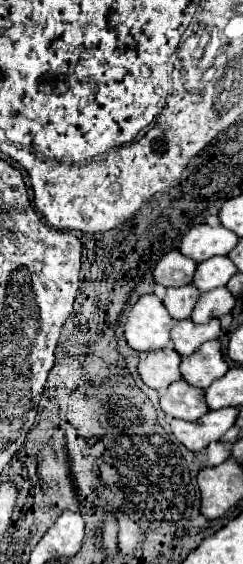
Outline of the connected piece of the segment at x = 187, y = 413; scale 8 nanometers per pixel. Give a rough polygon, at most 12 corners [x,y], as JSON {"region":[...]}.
{"region":[[172,383],[160,397],[166,415],[198,421],[210,409],[202,389]]}

